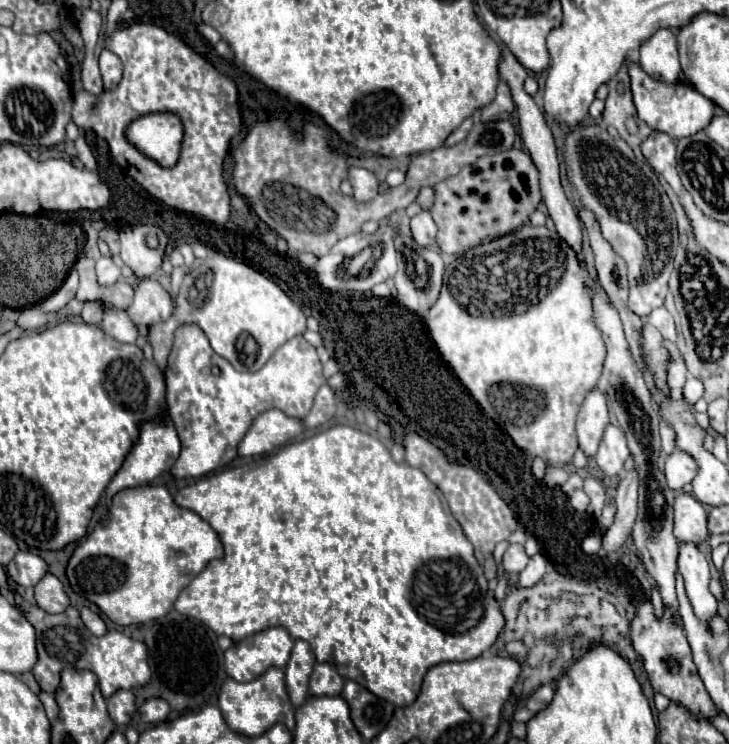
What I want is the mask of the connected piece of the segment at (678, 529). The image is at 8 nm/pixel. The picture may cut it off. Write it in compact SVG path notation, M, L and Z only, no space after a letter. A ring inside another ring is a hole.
M678 495L674 503L674 537L678 543L700 545L708 539L706 511L692 495Z

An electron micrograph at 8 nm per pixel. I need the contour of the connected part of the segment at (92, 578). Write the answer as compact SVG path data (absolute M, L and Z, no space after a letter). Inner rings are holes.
M144 485L124 489L116 493L110 509L114 509L114 519L98 523L96 529L76 547L66 575L76 593L96 603L118 625L146 623L164 617L192 577L198 575L210 561L224 557L218 533L194 511L178 507L166 487Z

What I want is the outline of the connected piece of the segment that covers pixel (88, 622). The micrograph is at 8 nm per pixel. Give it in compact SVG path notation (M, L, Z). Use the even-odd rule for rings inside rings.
M82 607L82 621L84 621L84 625L94 633L94 635L104 635L106 633L106 625L104 625L104 621L102 621L102 617L98 615L98 613L94 613L94 611L90 611L88 607Z

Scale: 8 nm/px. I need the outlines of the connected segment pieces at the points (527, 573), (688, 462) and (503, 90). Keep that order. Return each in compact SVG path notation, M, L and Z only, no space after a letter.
M536 553L534 557L530 557L530 563L528 563L528 567L518 575L518 583L522 585L522 587L532 587L532 585L536 585L540 579L542 579L542 575L544 575L544 571L546 571L546 557L542 555L542 553Z
M674 451L668 459L666 459L666 481L668 487L674 491L680 491L686 483L692 483L692 479L698 473L698 463L692 455L688 455L686 451Z
M500 81L496 99L482 109L482 121L498 121L498 119L510 117L512 111L514 111L514 107L516 107L516 105L514 105L514 101L512 101L510 87L508 87L504 81Z

